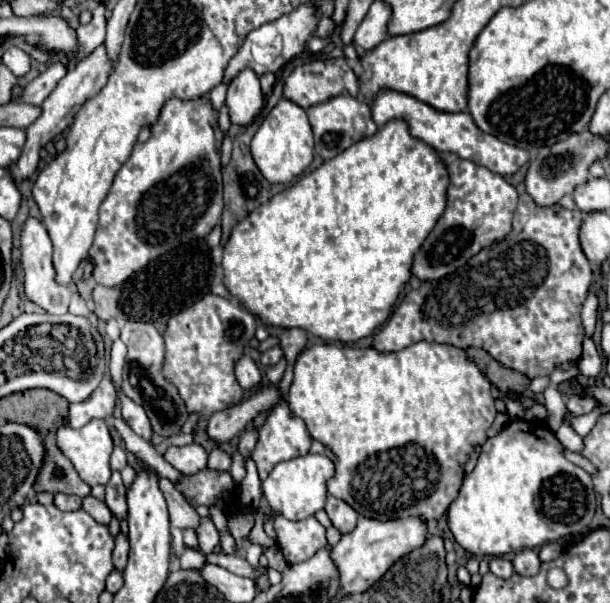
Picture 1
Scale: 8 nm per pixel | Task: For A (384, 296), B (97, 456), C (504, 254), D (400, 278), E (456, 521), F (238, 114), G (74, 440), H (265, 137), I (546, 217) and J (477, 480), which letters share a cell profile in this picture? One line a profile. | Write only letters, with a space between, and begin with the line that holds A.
A D
B G
C I
E J
F
H

